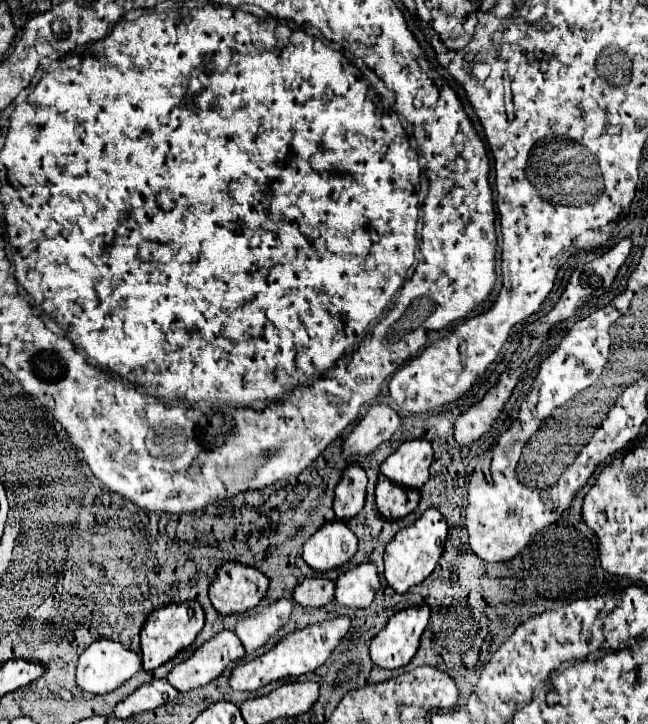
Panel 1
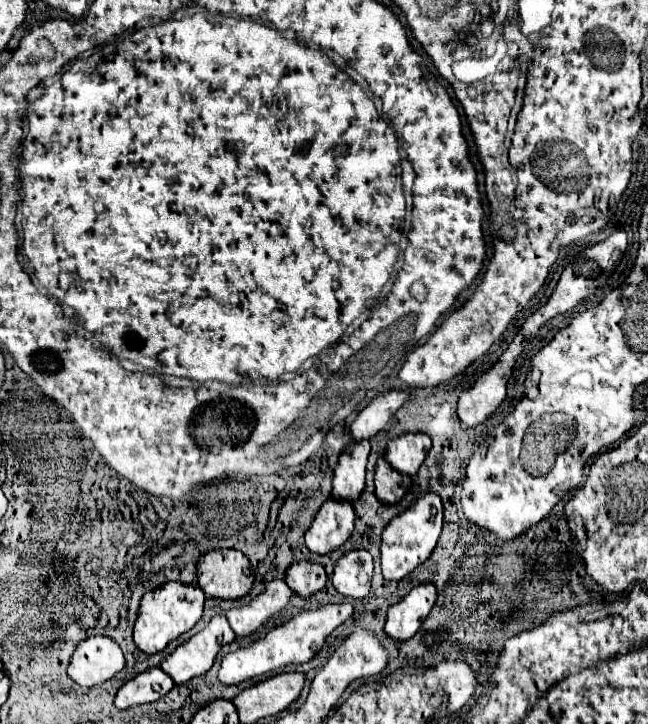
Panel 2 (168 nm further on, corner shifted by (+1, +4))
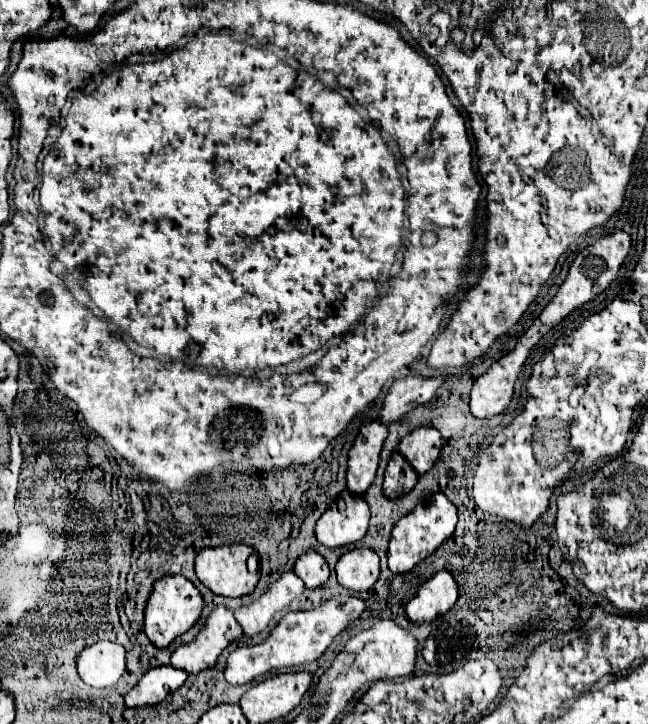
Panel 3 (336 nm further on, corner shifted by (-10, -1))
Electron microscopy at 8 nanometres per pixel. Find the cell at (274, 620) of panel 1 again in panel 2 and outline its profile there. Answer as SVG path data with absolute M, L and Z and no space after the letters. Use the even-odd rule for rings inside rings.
M273 580L255 600L251 600L247 606L229 610L225 616L237 636L251 636L273 614L281 612L289 604L291 596L293 590L283 580Z

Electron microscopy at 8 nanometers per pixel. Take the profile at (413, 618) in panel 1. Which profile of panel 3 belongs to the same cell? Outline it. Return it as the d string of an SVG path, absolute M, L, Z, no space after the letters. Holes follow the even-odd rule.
M438 571L424 581L414 599L406 605L406 615L414 623L430 623L438 613L448 613L458 599L458 585L450 571Z

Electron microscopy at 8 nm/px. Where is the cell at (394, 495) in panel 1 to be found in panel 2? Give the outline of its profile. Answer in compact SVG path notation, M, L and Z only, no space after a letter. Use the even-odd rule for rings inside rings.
M385 458L377 460L375 466L375 494L377 498L381 498L381 502L385 502L387 506L397 504L403 500L403 496L411 490L413 480L397 470L393 470Z

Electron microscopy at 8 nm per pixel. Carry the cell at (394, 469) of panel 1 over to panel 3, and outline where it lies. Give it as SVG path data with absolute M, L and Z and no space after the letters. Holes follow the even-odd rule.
M424 425L424 427L416 427L412 433L402 437L398 449L416 469L416 473L424 475L438 459L440 445L442 445L440 433L434 427Z

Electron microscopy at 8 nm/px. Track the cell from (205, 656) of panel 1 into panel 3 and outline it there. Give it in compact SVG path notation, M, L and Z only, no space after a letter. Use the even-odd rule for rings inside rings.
M220 605L208 615L204 629L172 653L172 667L186 669L186 673L200 673L206 667L214 667L218 655L240 635L242 627L232 611Z

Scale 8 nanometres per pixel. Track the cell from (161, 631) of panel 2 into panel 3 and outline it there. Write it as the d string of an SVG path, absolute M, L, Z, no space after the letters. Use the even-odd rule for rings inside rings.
M166 575L154 583L146 605L146 635L156 647L168 647L178 635L186 633L200 617L204 599L200 591L182 575Z

